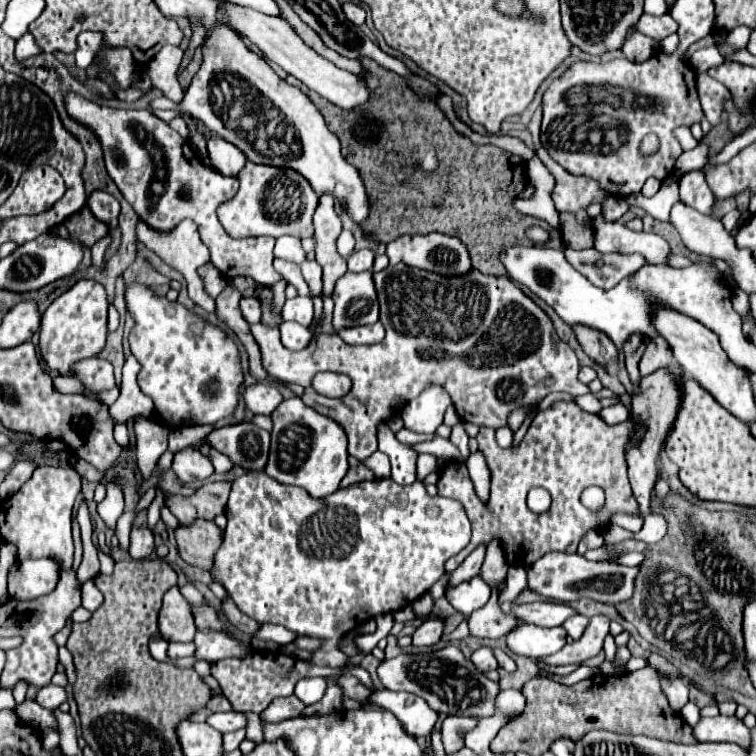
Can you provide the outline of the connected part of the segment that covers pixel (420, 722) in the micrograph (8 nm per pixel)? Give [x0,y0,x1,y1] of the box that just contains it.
[367,690,439,738]

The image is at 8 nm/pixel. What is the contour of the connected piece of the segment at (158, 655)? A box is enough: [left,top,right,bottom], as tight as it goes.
[151,640,175,664]

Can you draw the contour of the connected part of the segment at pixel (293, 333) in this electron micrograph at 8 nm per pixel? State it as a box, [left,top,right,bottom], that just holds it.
[279,322,313,350]

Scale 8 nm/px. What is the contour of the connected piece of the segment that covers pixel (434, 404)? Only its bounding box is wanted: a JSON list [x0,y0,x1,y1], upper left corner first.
[403,386,451,434]

